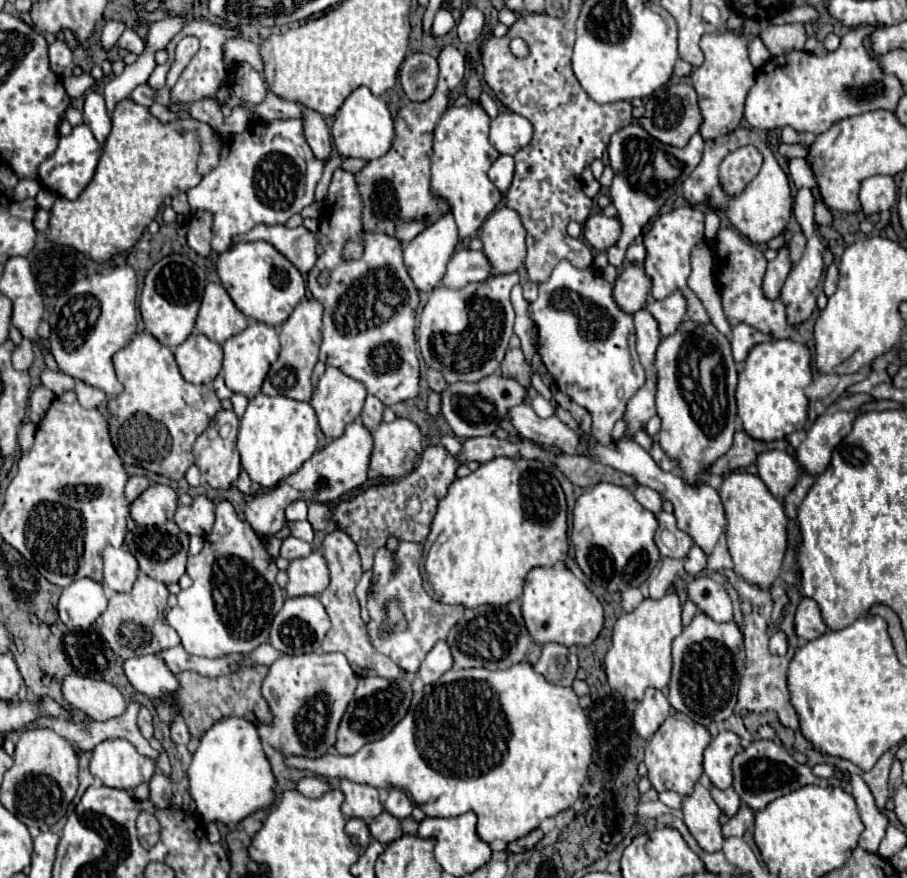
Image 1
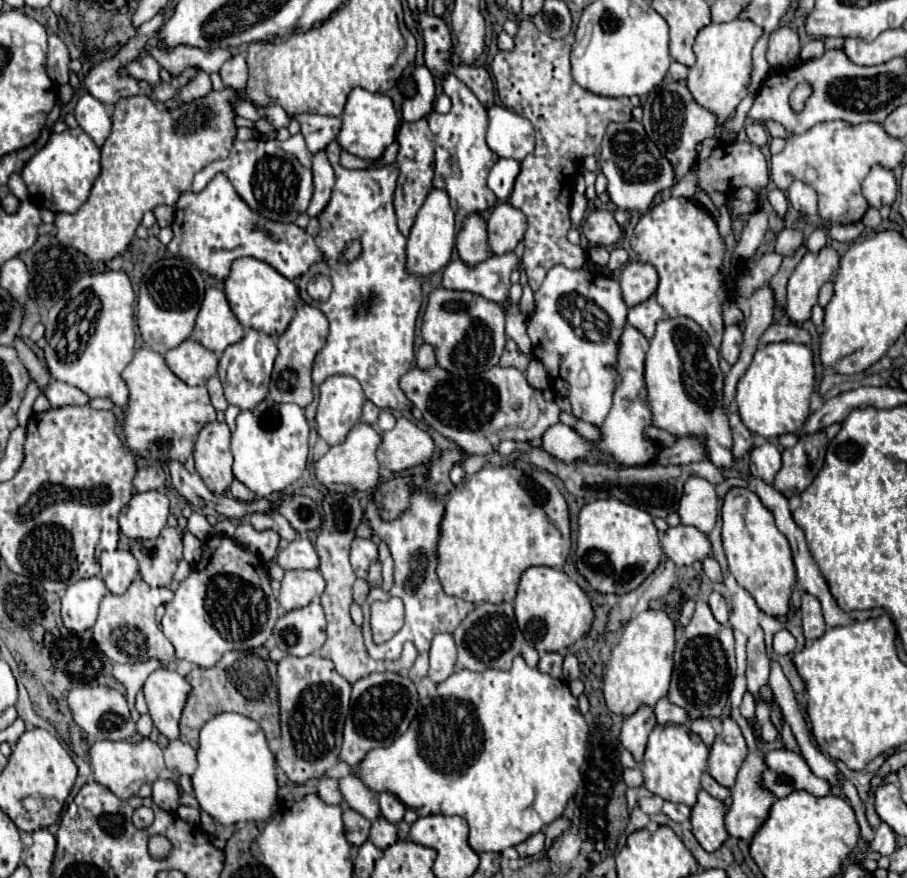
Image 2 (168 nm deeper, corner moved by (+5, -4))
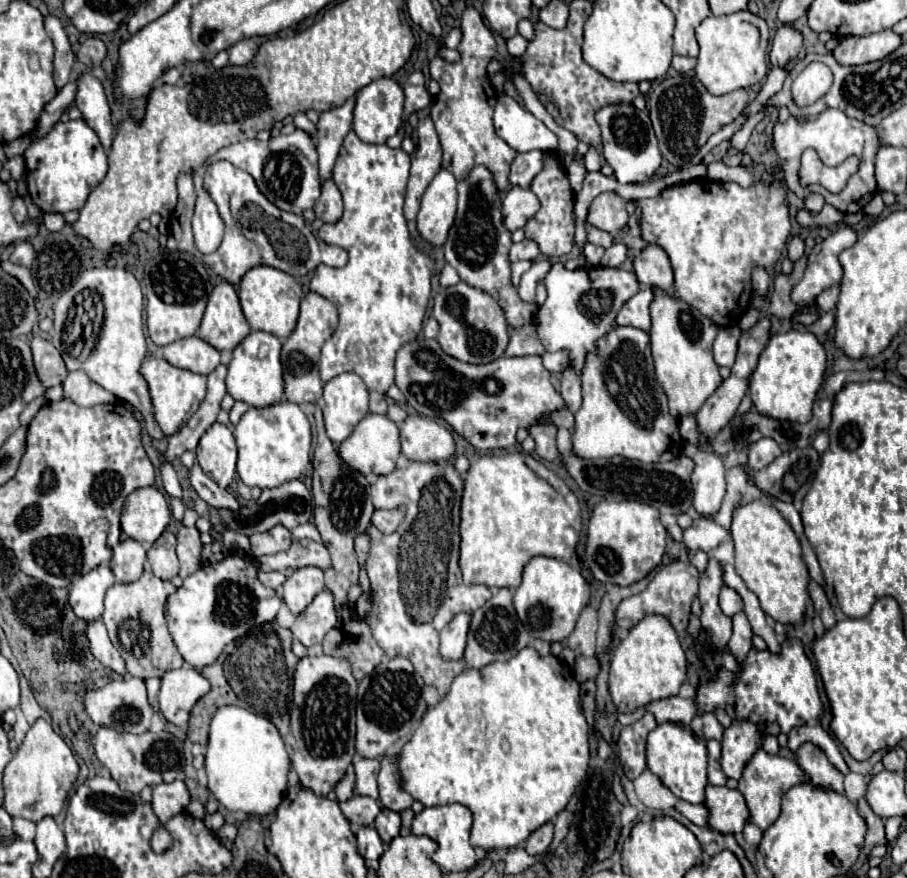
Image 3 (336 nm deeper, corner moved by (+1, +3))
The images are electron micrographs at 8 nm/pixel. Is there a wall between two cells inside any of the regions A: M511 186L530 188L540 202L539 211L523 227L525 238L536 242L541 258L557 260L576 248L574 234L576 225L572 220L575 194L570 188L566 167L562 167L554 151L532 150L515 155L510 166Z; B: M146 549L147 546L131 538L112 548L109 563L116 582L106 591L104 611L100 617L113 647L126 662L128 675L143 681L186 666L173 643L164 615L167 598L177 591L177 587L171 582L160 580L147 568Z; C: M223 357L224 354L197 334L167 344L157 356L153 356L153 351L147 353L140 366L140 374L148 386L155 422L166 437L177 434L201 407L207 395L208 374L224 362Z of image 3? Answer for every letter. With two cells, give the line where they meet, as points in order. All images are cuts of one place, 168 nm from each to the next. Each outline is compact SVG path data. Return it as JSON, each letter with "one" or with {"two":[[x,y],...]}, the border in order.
{"A":{"two":[[544,151],[543,165],[532,178],[528,187]]},"B":{"two":[[146,567],[137,579],[128,583],[122,583],[115,578]]},"C":{"two":[[160,353],[177,367],[183,367],[207,376]]}}

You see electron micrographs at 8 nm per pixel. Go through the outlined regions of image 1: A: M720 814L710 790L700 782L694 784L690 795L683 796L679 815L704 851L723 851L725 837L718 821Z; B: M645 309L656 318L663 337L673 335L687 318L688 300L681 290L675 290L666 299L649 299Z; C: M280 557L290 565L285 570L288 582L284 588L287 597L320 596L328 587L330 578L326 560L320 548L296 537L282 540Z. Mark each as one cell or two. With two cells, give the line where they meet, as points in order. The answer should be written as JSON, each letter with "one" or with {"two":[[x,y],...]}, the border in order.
{"A":"one","B":"one","C":{"two":[[314,545],[306,556],[293,558],[289,561]]}}

